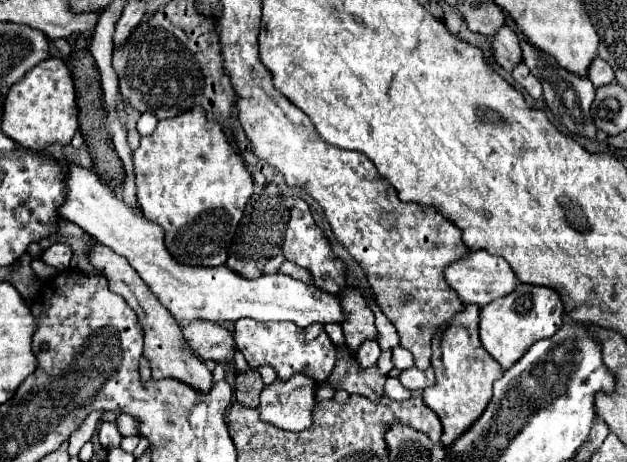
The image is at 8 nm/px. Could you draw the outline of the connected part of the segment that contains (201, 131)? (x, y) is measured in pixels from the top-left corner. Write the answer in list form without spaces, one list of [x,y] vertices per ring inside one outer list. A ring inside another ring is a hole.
[[[194,107],[192,111],[186,111],[178,117],[158,121],[156,131],[148,137],[142,137],[140,147],[134,151],[134,173],[138,205],[146,219],[158,223],[164,229],[164,241],[170,255],[178,263],[192,267],[224,265],[244,207],[254,193],[254,181],[238,151],[228,143],[222,129],[206,119],[202,107]]]

